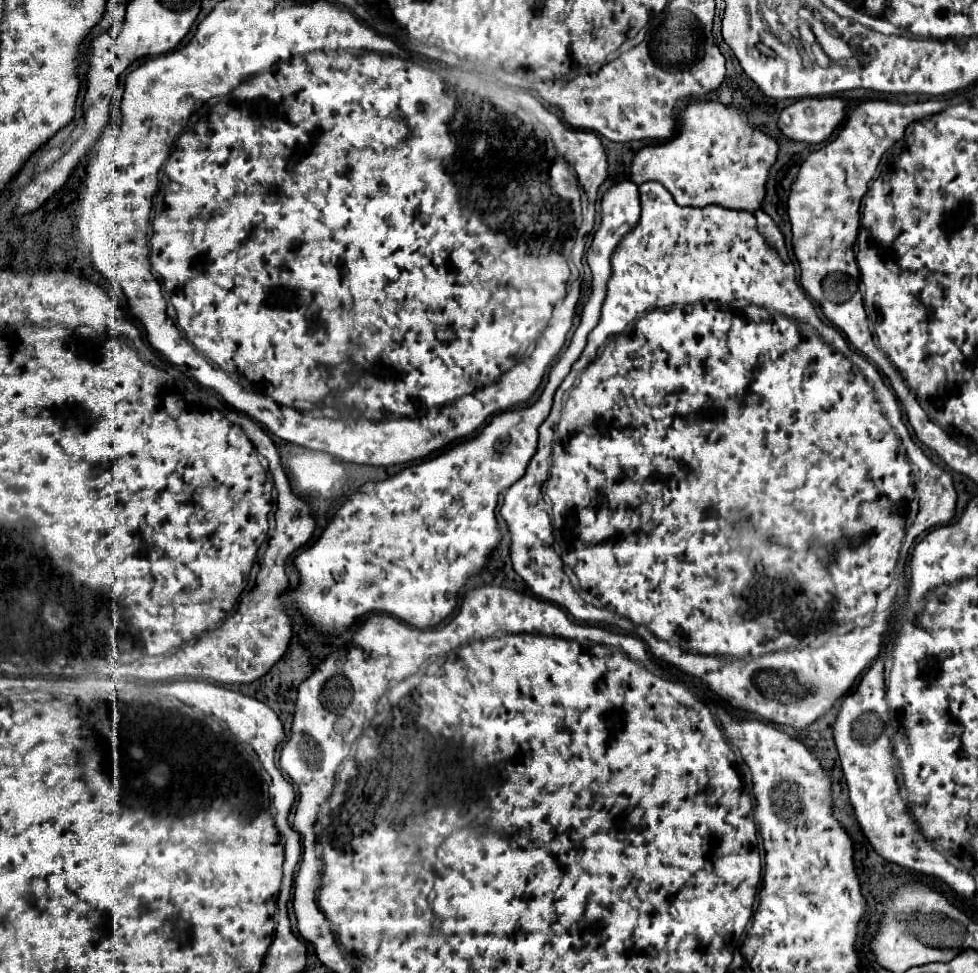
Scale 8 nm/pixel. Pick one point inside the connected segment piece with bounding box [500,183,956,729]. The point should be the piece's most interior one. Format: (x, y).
(808, 435)

